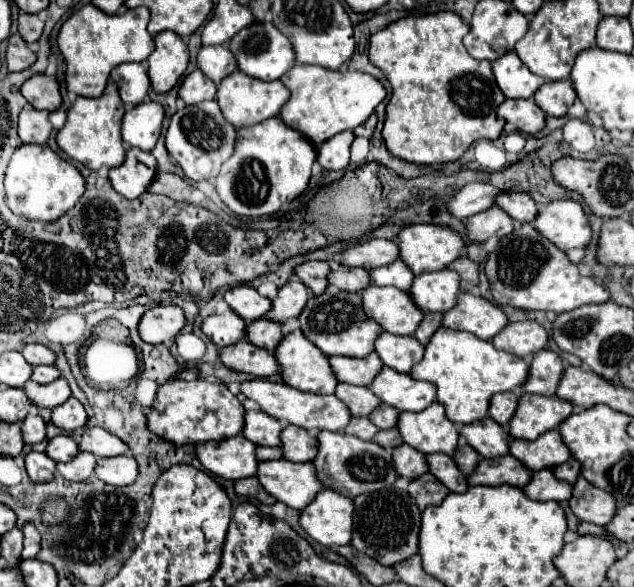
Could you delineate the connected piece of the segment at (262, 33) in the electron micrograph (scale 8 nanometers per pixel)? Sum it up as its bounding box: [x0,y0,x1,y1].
[229,22,295,80]

